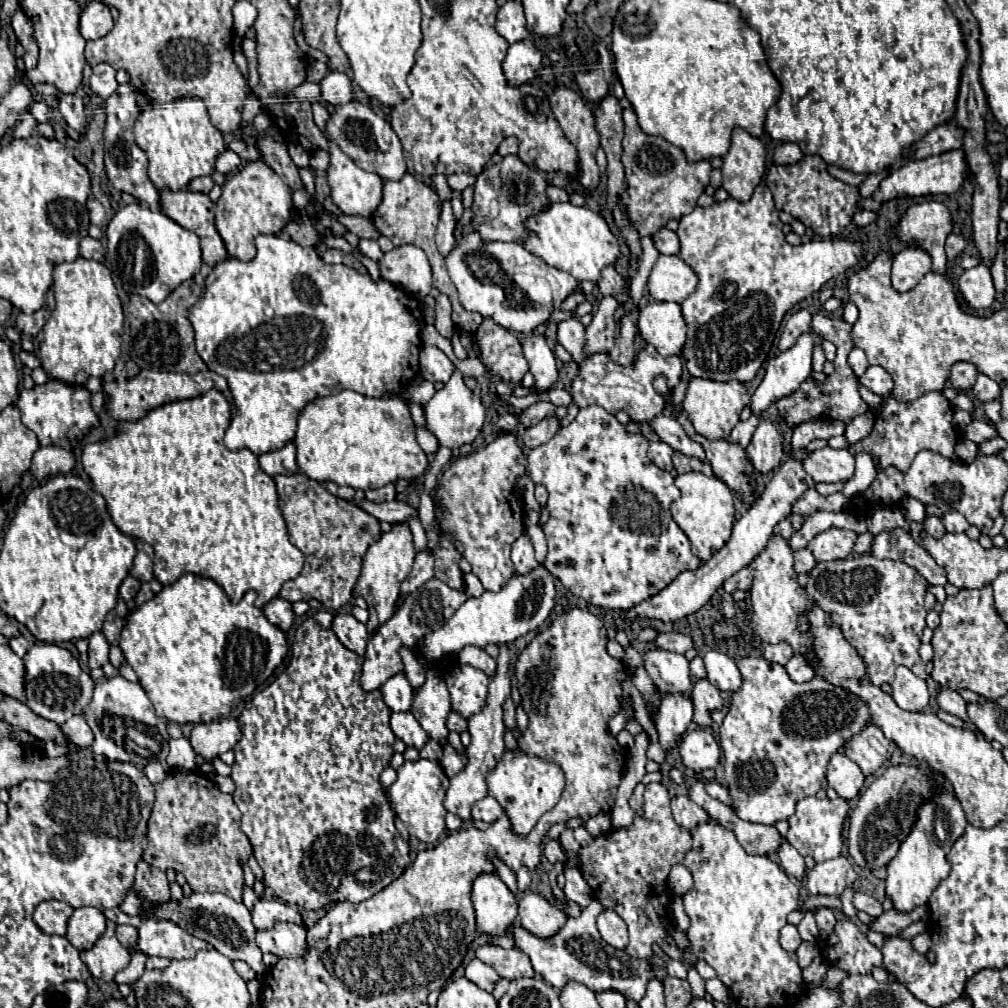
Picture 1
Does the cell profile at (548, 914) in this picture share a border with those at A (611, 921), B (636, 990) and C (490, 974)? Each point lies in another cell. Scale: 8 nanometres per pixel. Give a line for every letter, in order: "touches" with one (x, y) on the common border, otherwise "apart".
A: apart
B: touches (540, 937)
C: apart

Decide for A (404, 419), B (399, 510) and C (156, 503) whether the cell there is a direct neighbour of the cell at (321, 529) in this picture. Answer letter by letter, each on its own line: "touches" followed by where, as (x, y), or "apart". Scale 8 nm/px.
A: touches (309, 476)
B: touches (368, 512)
C: touches (287, 535)

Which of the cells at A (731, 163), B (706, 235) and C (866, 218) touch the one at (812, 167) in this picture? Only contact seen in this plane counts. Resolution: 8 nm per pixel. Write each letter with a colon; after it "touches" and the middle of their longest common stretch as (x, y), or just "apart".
A: touches (765, 173)
B: touches (772, 195)
C: touches (853, 221)

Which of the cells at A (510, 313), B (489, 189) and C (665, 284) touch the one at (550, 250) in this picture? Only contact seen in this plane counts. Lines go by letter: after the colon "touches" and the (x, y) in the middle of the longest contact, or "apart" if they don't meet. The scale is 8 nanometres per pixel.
A: touches (548, 263)
B: touches (528, 219)
C: apart

